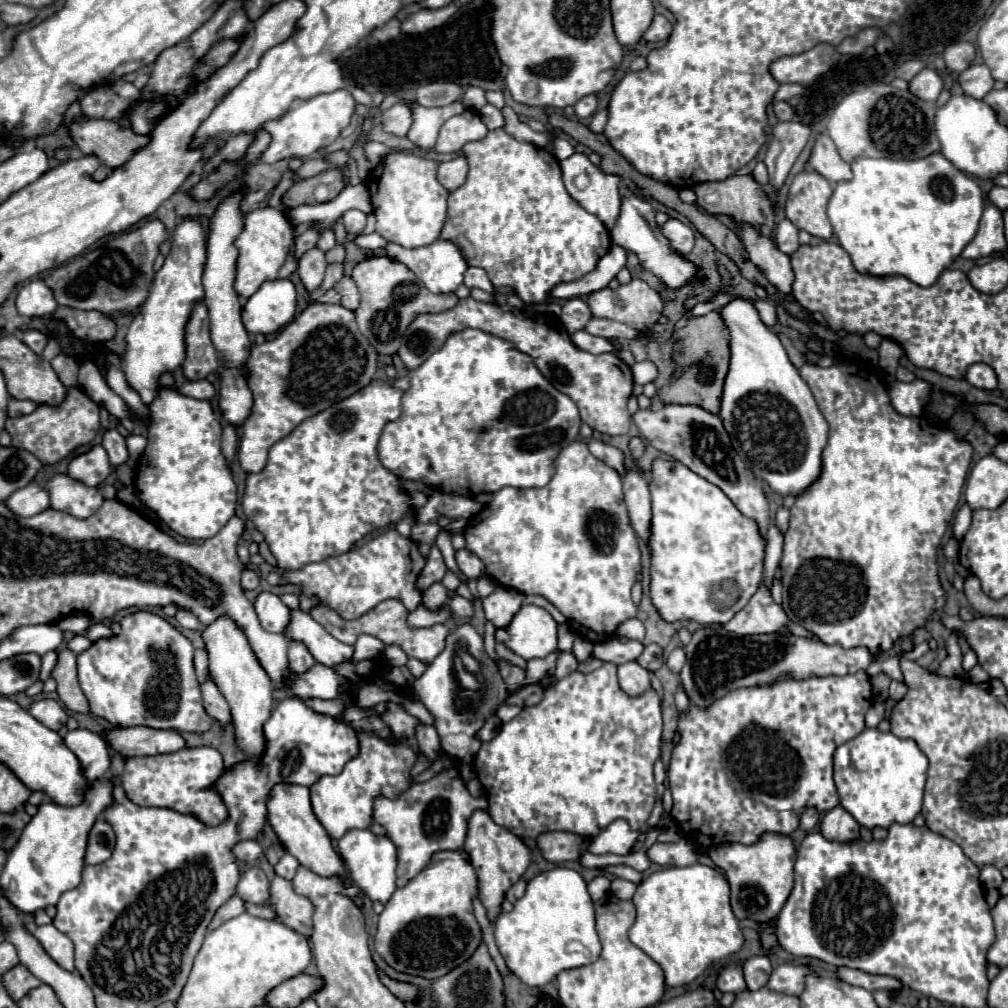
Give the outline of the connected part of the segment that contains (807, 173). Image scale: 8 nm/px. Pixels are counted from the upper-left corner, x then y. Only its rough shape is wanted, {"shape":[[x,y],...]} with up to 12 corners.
{"shape":[[811,169],[795,175],[787,219],[815,237],[833,229],[825,209],[833,187]]}

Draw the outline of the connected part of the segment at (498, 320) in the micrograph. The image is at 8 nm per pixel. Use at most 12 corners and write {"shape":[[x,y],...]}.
{"shape":[[461,299],[419,315],[399,357],[415,369],[453,331],[511,341],[605,435],[629,431],[629,365],[577,349],[557,317]]}

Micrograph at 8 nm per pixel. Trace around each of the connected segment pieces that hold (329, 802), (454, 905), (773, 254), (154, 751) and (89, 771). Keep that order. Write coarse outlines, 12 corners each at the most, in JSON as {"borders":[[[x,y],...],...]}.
{"borders":[[[387,703],[399,745],[359,733],[361,755],[311,785],[311,805],[339,839],[367,829],[373,797],[411,785],[417,717]],[[459,851],[385,903],[375,951],[425,979],[483,941],[477,875]],[[749,225],[741,239],[751,263],[779,293],[791,295],[789,255]],[[119,727],[107,741],[125,757],[167,755],[187,747],[181,733]],[[75,729],[65,745],[79,757],[87,779],[109,771],[107,741]]]}

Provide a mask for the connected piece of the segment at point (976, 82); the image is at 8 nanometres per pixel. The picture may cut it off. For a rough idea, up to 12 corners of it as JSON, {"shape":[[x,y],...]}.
{"shape":[[983,63],[959,73],[965,95],[983,99],[993,89],[991,71]]}

